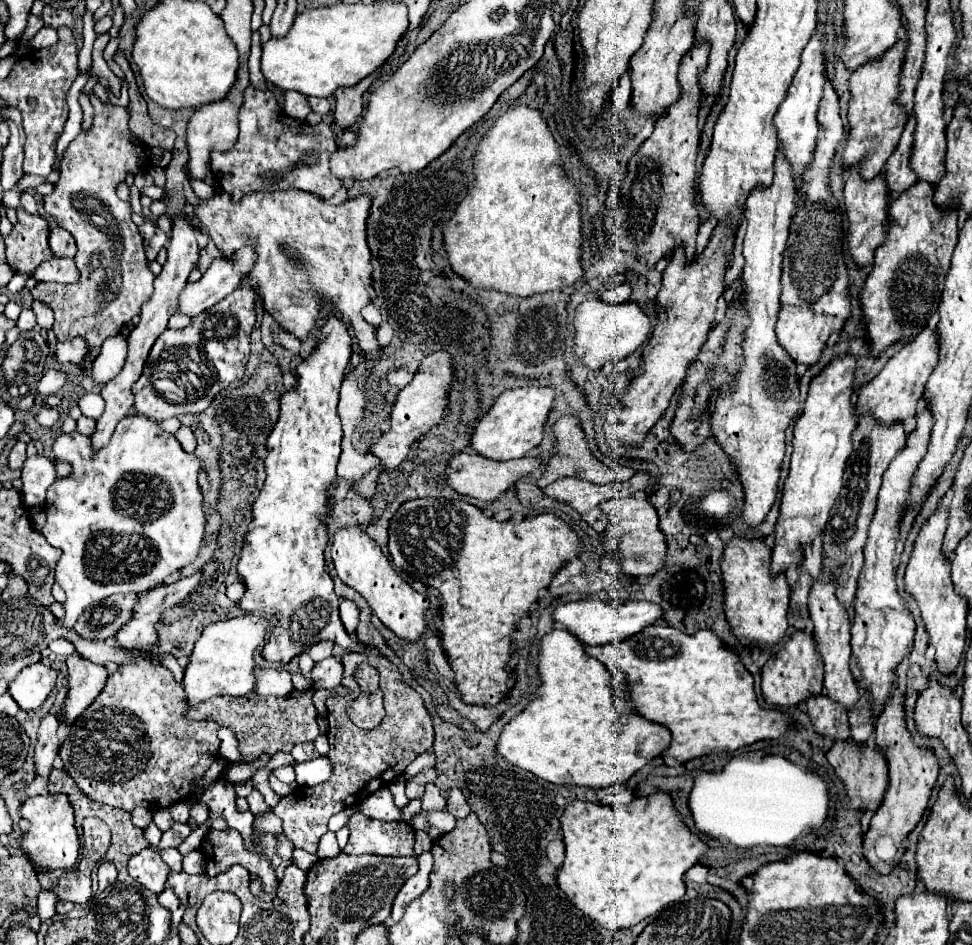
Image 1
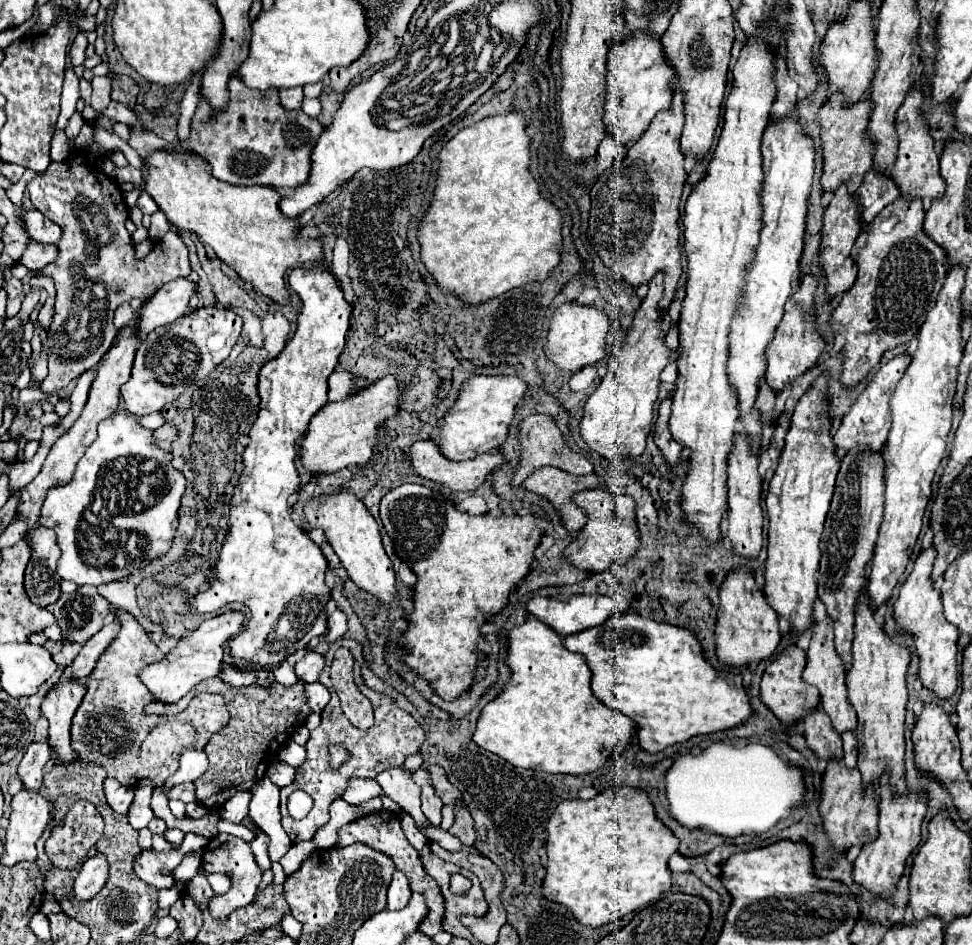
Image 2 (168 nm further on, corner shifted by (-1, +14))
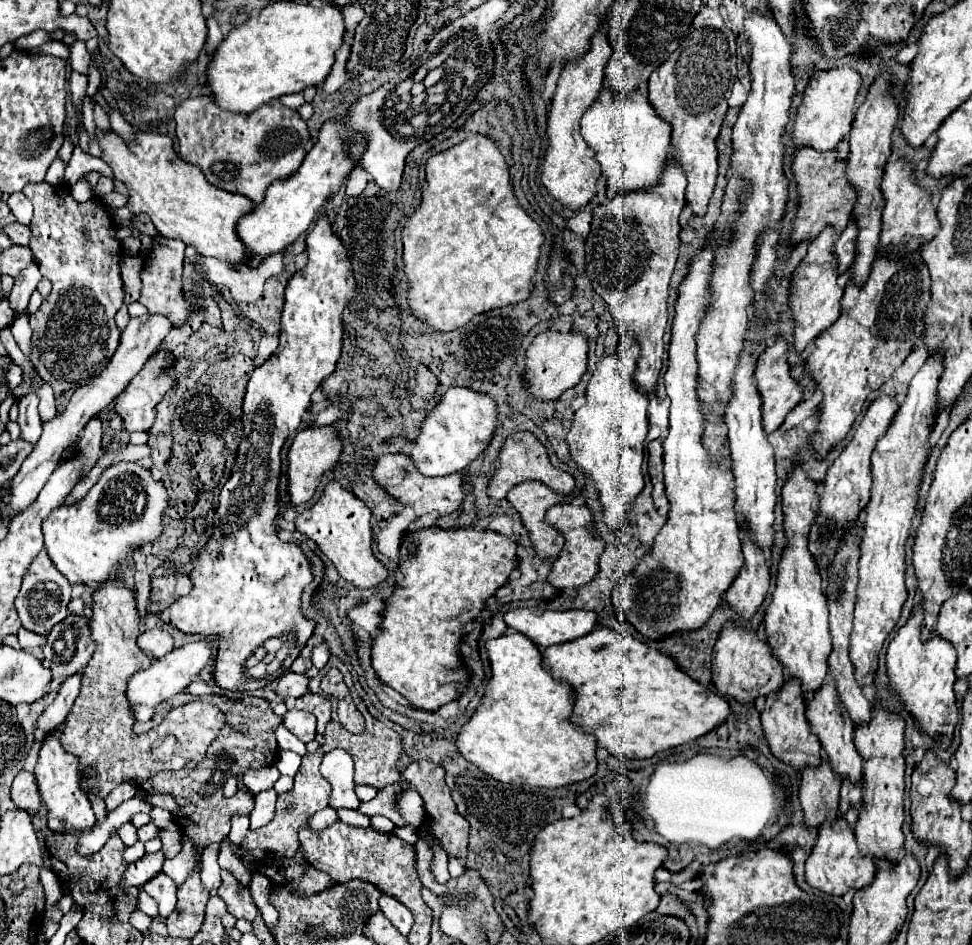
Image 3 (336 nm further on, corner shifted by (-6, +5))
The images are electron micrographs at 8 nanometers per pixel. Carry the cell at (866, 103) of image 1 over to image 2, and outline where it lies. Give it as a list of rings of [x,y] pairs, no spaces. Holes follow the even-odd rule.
[[[833,94],[823,104],[823,110],[817,114],[823,138],[823,190],[835,190],[843,182],[853,194],[861,186],[863,176],[871,170],[873,158],[869,158],[869,142],[865,142],[865,126],[869,126],[871,112],[873,102],[869,102],[869,94],[859,102],[847,102],[845,94]]]

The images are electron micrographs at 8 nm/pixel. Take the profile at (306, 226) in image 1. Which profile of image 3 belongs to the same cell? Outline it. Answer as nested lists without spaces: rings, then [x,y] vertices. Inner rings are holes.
[[[96,127],[96,139],[102,149],[102,161],[106,161],[114,173],[114,179],[122,181],[128,189],[128,207],[130,212],[121,212],[123,219],[131,219],[132,214],[146,213],[158,233],[166,239],[180,239],[186,245],[192,245],[200,255],[204,257],[216,257],[220,261],[230,263],[232,267],[238,267],[246,261],[246,247],[236,237],[236,223],[242,215],[250,213],[254,209],[254,203],[242,195],[226,193],[206,181],[200,167],[184,163],[176,151],[172,149],[172,139],[168,135],[160,135],[154,131],[134,131],[134,139],[124,141],[114,129],[102,131]]]

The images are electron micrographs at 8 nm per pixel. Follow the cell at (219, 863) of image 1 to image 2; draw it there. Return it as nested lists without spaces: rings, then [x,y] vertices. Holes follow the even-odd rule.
[[[217,836],[211,838],[203,852],[203,870],[225,872],[231,876],[231,890],[221,895],[214,894],[209,900],[209,914],[217,922],[225,922],[233,910],[251,904],[263,876],[263,870],[251,852],[251,846],[241,838],[217,838]]]

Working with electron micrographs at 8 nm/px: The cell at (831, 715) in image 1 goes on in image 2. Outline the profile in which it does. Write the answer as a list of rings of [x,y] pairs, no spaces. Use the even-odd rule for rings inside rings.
[[[821,706],[813,708],[803,720],[805,724],[805,738],[809,748],[819,756],[819,758],[829,758],[829,756],[843,756],[843,740],[837,730],[833,730],[833,724],[825,710]]]

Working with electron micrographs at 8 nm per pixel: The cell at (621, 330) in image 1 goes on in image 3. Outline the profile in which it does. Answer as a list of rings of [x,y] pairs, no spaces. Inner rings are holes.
[[[544,331],[540,333],[526,351],[526,367],[524,367],[524,383],[528,393],[536,401],[554,401],[566,389],[572,389],[580,377],[586,373],[588,365],[588,341],[580,333],[558,333]]]

